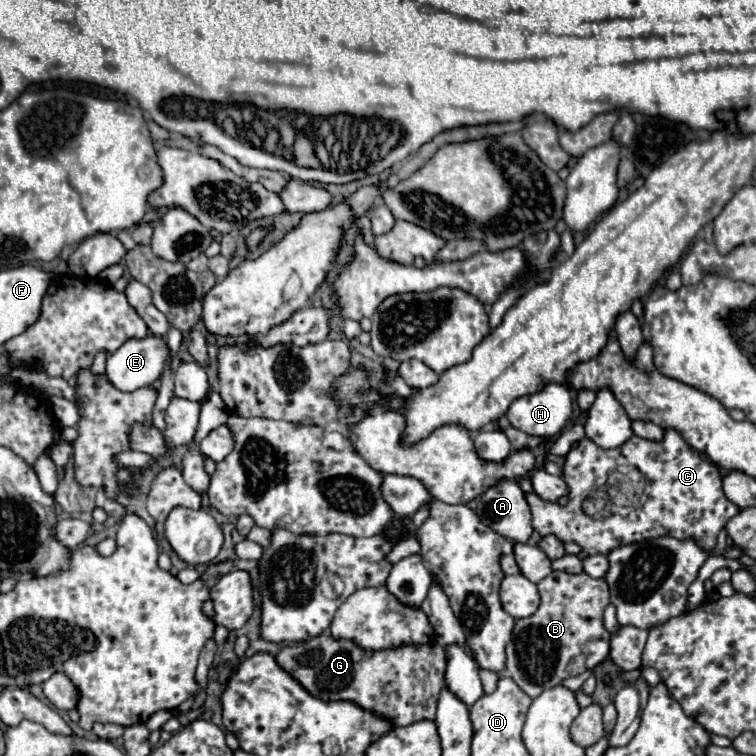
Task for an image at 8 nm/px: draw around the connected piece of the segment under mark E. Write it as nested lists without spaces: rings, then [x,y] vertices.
[[[158,336],[128,340],[106,360],[106,376],[122,392],[150,386],[162,376],[168,358],[166,342]]]

